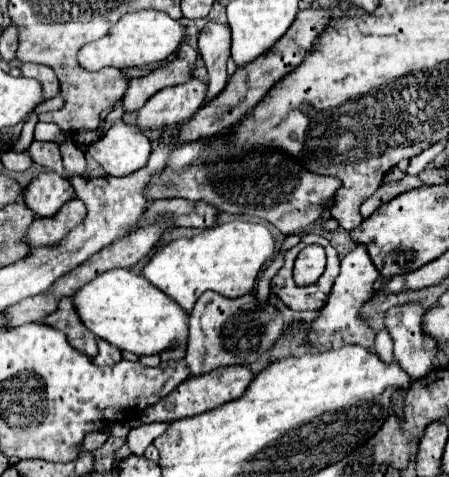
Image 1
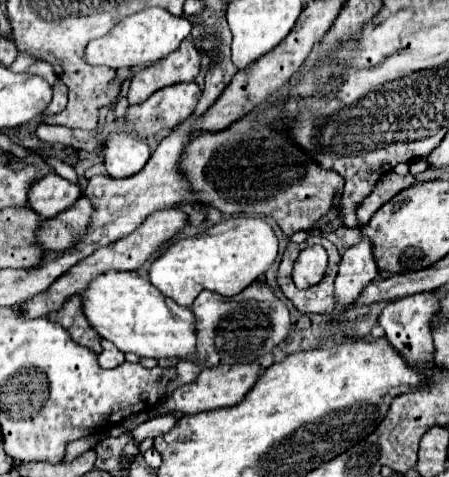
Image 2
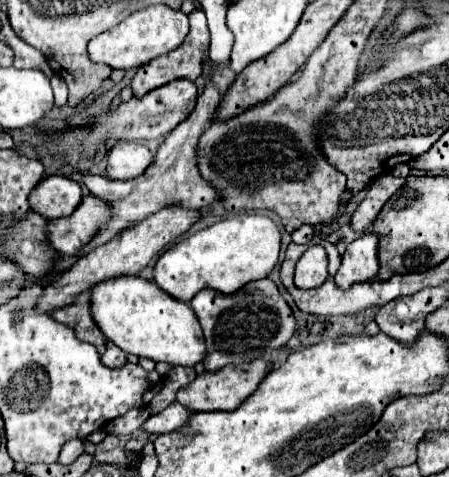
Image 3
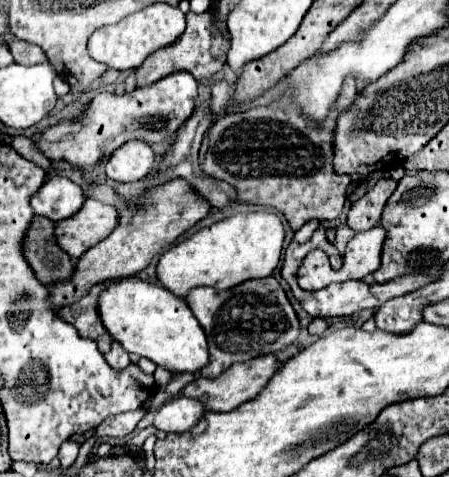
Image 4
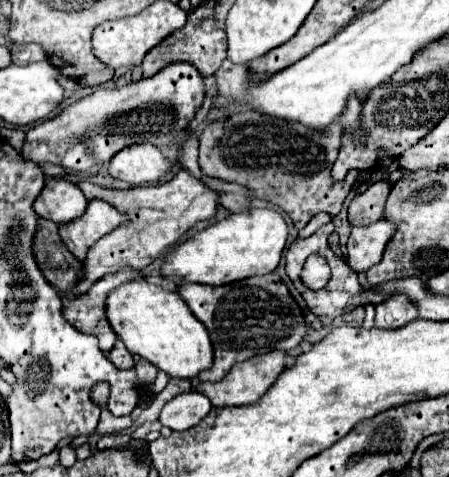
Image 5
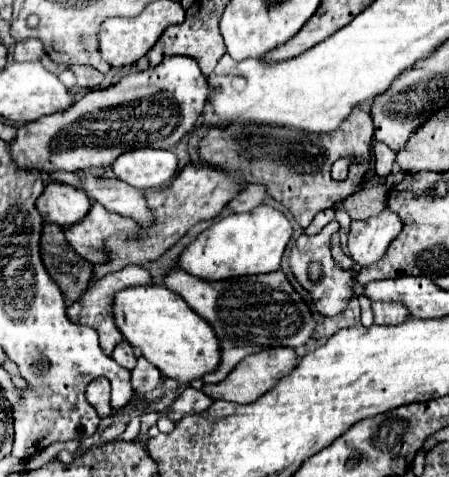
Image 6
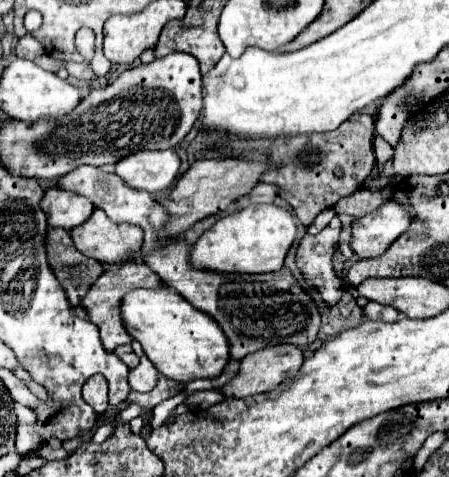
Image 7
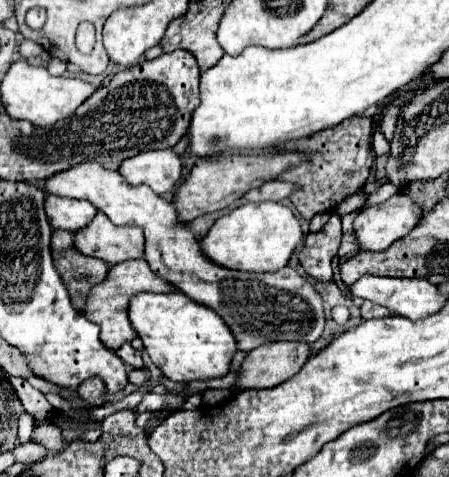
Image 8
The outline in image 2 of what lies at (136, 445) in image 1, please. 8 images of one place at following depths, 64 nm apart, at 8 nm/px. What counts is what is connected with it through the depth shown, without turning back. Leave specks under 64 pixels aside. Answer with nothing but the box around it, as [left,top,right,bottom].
[130,414,178,446]

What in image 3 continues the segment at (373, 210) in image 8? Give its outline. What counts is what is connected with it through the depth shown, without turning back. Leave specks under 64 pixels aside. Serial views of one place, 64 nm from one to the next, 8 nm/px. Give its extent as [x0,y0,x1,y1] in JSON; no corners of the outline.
[334,234,378,290]

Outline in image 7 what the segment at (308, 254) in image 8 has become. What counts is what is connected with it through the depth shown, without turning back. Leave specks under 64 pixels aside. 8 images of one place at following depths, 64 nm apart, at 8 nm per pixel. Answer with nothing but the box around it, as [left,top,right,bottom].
[296,216,344,308]

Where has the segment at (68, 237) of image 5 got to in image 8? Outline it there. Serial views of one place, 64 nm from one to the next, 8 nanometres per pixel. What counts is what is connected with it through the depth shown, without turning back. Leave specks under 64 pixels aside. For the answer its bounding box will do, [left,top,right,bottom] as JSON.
[74,212,144,264]

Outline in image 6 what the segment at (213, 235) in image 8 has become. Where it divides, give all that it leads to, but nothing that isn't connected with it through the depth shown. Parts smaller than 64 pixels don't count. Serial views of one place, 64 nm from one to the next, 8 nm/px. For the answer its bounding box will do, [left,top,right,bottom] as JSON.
[178,206,292,280]

